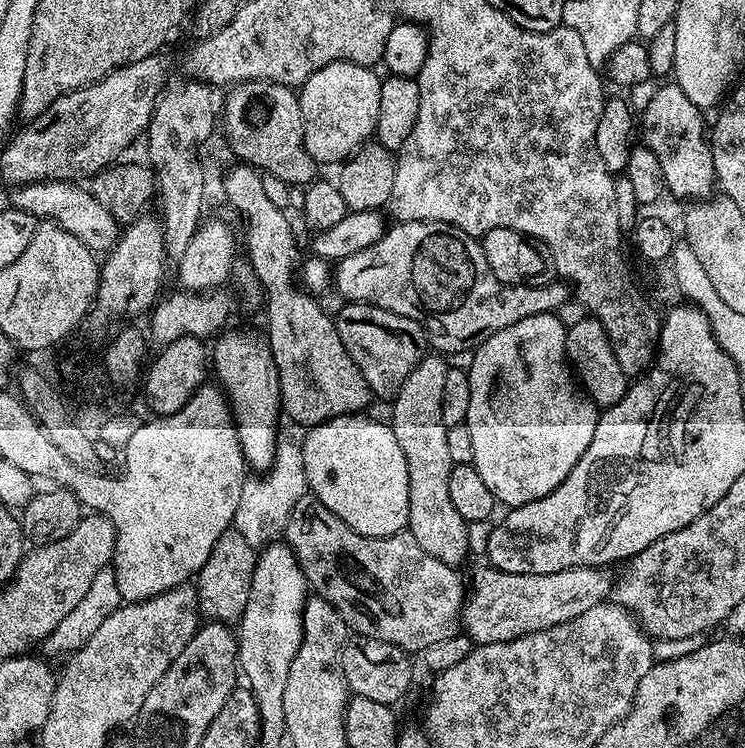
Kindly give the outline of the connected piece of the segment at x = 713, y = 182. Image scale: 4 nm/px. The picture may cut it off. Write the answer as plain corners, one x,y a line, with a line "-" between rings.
675,82
661,83
650,106
643,108
638,116
638,136
644,139
641,140
643,147
658,154
665,189
683,202
711,197
718,184
706,124
704,128
704,116
702,109
694,106
694,102
682,94

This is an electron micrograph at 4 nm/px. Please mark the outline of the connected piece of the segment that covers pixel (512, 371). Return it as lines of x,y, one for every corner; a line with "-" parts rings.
547,312
538,314
534,318
522,318
522,322
514,322
514,326
506,326
506,330
498,330
486,342
482,342
479,348
471,353
472,365
467,365
468,381
470,382
470,410
466,421
470,430
470,443
474,446
474,458
472,463
475,464
478,474
482,474
482,482
490,486
490,494
496,496
501,505
509,509
522,506
526,502
534,502
543,496
549,496
555,488
574,470
578,458
586,454
586,446
590,446
590,438
594,438
596,421
598,419
598,409
587,395
578,387
574,379
574,373
564,354
564,343
566,342
566,327
563,321
556,314

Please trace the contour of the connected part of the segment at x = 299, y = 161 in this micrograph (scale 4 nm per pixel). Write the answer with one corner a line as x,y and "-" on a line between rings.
250,80
227,89
228,97
222,100
222,128
224,140
232,147
237,161
252,165
261,173
280,178
288,185
307,186
317,179
316,159
306,150
304,131
302,130
302,110
299,95
289,85
272,84
269,80

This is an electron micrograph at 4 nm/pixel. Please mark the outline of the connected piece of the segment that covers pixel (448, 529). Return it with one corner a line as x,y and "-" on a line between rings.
440,354
425,355
423,360
410,370
410,378
402,382
398,394
391,401
392,417
390,423
394,430
394,438
398,438
398,446
402,446
402,454
406,454
406,470
410,474
410,514
408,515
407,531
414,534
418,546
426,550
426,554
434,554
442,562
460,566
464,559
469,559
468,526
469,521
454,510
454,502
450,502
450,470
453,462
450,450
446,447
446,430
442,422
442,390
446,387
446,374
449,365
444,364
445,357

